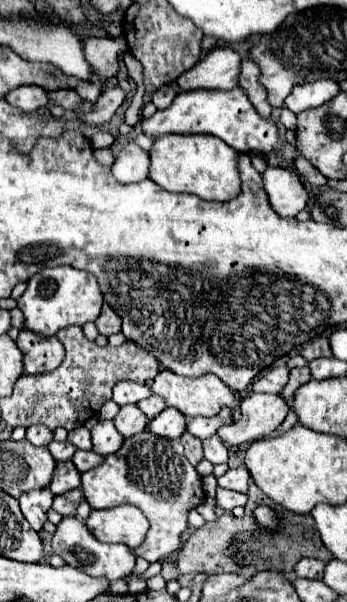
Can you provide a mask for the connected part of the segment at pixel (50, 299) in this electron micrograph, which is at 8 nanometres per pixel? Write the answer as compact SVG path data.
M72 266L42 268L26 284L28 288L18 298L18 308L24 312L26 328L40 336L54 336L60 328L66 328L70 324L82 326L86 322L94 322L104 302L98 280L92 274Z

